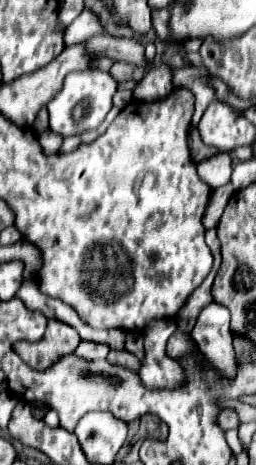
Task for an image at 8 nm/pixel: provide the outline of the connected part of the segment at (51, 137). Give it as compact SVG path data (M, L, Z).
M51 130L39 132L37 138L39 138L43 150L45 150L45 152L51 152L51 154L57 154L59 148L61 148L61 142L63 142L63 136L57 134L57 132L51 132Z

